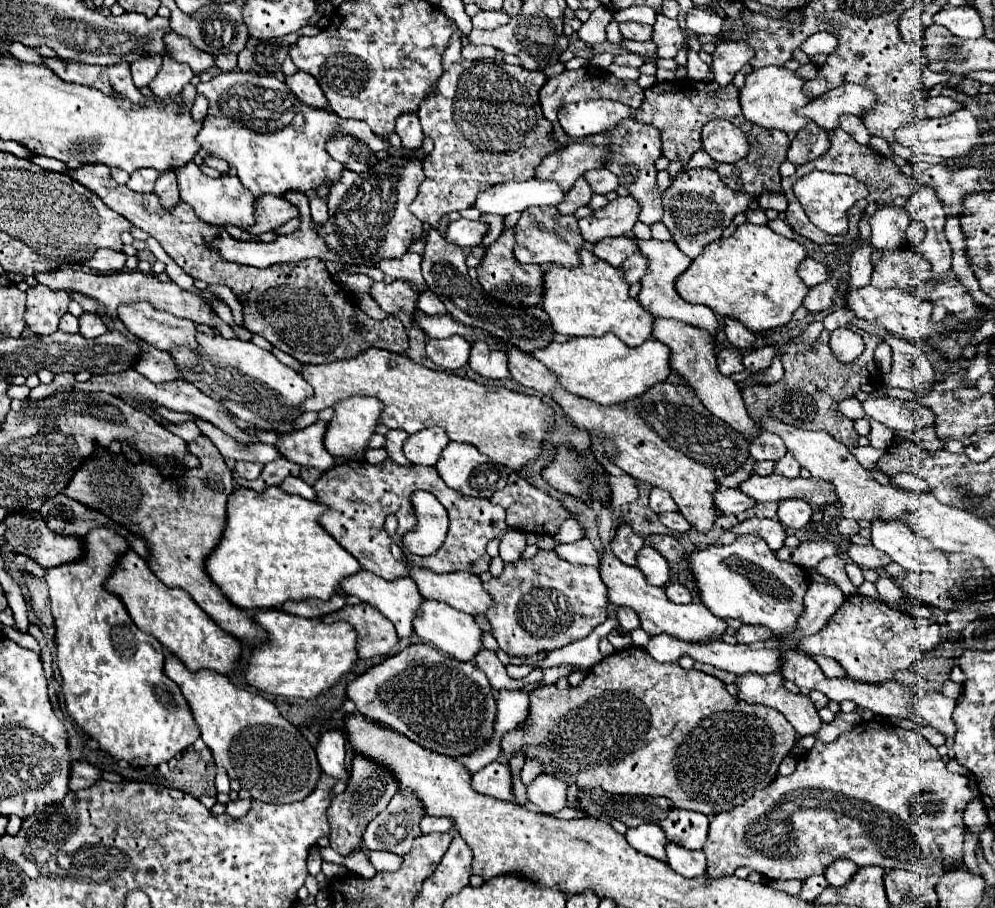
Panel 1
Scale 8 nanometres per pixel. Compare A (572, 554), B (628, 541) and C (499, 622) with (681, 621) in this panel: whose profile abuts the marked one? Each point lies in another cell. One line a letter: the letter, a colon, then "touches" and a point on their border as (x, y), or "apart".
A: touches (600, 559)
B: touches (619, 558)
C: touches (605, 584)

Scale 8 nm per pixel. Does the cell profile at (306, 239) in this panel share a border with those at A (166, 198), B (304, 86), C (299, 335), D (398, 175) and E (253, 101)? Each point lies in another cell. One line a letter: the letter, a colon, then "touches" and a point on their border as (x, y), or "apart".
A: apart
B: apart
C: touches (250, 264)
D: touches (325, 243)
E: touches (295, 191)

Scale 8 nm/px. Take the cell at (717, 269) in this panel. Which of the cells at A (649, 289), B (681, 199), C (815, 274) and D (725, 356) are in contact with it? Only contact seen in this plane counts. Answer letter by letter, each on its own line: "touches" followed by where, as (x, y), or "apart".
A: touches (688, 300)
B: touches (706, 246)
C: touches (799, 273)
D: apart

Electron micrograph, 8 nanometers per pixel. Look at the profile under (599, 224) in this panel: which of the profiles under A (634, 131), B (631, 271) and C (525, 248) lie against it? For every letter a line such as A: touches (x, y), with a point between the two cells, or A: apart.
A: touches (640, 204)
B: apart
C: touches (581, 233)

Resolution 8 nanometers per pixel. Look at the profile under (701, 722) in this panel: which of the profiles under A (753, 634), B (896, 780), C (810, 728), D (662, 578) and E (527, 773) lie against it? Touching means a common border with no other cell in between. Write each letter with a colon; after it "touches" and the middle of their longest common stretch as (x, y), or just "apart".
A: apart
B: touches (745, 799)
C: touches (774, 709)
D: apart
E: touches (536, 761)

